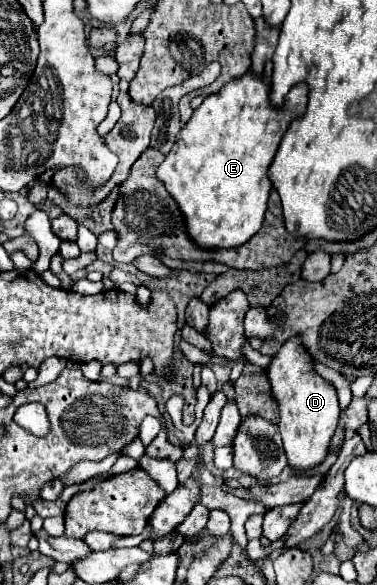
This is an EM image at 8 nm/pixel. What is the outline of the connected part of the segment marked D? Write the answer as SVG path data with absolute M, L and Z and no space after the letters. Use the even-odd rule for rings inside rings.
M288 339L280 347L278 355L268 367L268 379L272 383L274 397L280 403L278 425L288 465L294 473L304 473L320 465L330 451L330 441L340 419L336 389L314 371L312 359L306 355L306 351L302 351L302 347L298 347L298 339Z

